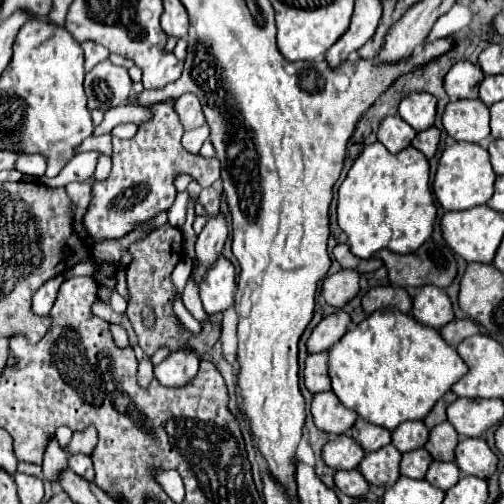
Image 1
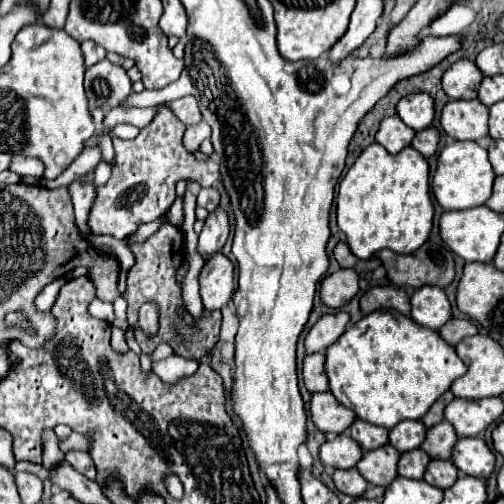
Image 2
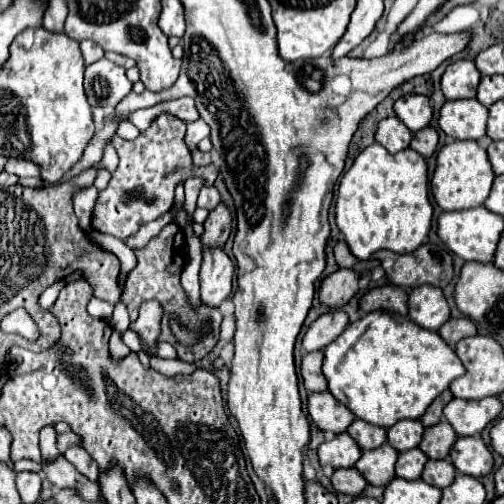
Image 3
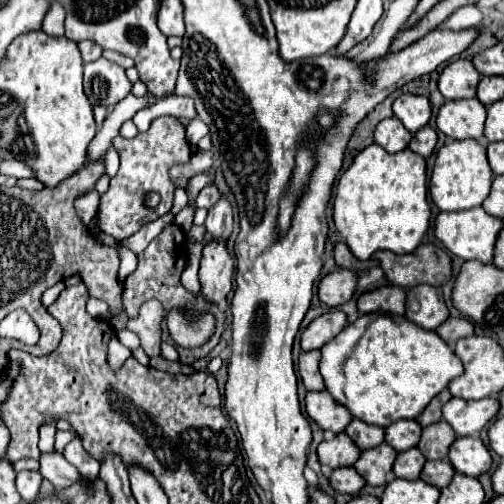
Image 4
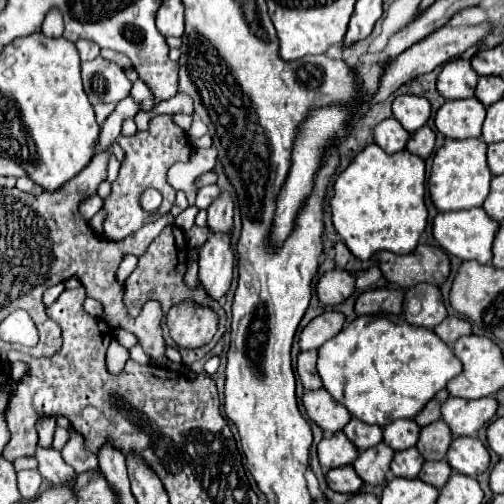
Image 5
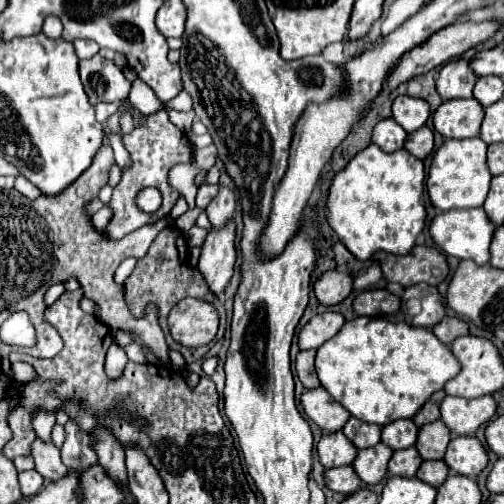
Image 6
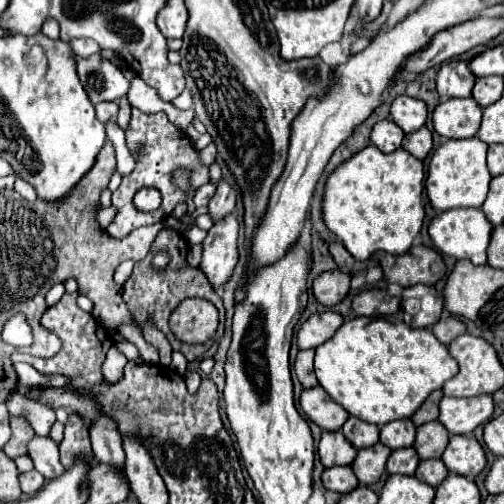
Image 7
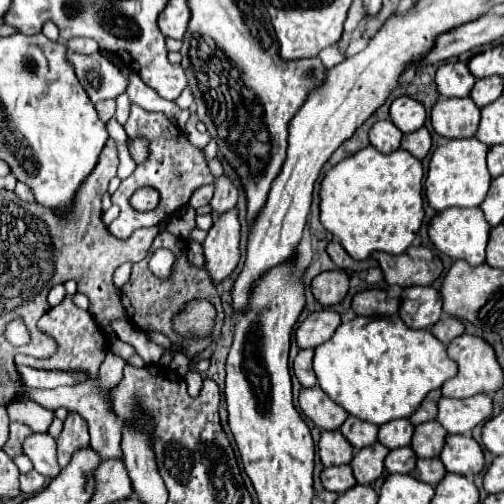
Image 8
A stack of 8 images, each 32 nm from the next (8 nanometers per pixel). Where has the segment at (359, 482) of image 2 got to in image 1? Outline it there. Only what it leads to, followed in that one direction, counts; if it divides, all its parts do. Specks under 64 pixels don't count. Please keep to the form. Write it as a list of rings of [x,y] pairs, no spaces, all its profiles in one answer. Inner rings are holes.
[[[338,470],[334,474],[334,482],[344,494],[352,498],[364,498],[368,492],[368,482],[358,470]]]

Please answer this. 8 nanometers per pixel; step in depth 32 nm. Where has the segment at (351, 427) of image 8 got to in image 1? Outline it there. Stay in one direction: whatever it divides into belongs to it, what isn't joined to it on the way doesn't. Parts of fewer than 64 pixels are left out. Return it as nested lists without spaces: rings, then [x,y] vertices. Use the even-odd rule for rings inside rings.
[[[360,418],[350,428],[350,436],[364,448],[364,452],[374,452],[374,450],[390,444],[390,430],[368,424],[366,420],[360,420]]]

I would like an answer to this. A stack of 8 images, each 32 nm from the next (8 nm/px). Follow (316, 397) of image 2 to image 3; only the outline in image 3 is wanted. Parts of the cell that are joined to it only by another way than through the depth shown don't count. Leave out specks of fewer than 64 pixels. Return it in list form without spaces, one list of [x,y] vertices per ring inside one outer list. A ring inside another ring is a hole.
[[[316,392],[308,394],[308,414],[314,424],[324,432],[346,432],[348,424],[352,424],[354,416],[344,408],[344,404],[336,404],[330,392]]]

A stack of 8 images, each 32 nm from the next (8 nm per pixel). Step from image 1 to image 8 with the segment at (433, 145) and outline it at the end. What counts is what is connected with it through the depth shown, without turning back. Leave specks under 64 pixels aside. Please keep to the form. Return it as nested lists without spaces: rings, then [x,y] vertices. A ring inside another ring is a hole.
[[[420,128],[418,132],[412,132],[412,134],[404,134],[402,144],[400,144],[402,150],[408,150],[418,160],[422,160],[428,154],[430,146],[432,146],[432,140],[430,140],[430,132],[426,128]]]

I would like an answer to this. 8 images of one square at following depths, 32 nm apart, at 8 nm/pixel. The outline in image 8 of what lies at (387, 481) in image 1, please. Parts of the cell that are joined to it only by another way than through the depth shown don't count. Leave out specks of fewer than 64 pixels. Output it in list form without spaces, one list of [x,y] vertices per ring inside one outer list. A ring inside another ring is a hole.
[[[374,442],[352,458],[352,470],[358,484],[372,484],[384,472],[384,458],[390,450],[386,450],[380,442]]]

